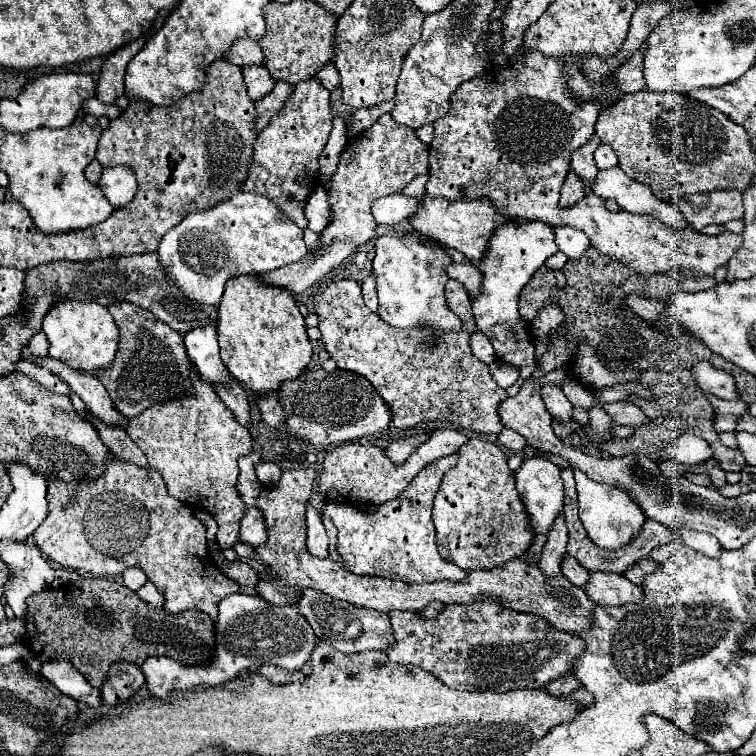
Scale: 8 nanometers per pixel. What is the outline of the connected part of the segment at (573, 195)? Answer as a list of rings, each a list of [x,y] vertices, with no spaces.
[[[569,169],[563,189],[561,189],[561,205],[569,207],[569,205],[581,201],[583,197],[585,197],[585,183],[579,177],[575,177],[575,173]]]

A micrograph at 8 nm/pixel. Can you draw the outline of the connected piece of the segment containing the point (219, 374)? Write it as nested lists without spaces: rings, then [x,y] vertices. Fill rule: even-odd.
[[[215,325],[195,329],[195,331],[187,333],[183,339],[187,345],[189,359],[195,363],[199,375],[205,381],[209,381],[209,383],[215,383],[217,379],[233,381],[233,377],[227,373],[227,369],[219,357]]]

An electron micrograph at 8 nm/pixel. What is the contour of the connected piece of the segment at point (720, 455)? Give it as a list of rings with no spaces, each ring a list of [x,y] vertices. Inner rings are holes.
[[[719,439],[713,444],[713,458],[726,472],[740,472],[746,465],[746,461],[739,449],[725,447]]]

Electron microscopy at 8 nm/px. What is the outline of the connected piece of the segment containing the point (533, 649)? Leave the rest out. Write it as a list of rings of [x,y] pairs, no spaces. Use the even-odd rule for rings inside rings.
[[[479,601],[479,605],[445,605],[433,621],[427,621],[413,611],[391,611],[389,619],[395,635],[395,643],[385,651],[389,661],[417,665],[441,679],[447,687],[459,691],[505,693],[511,689],[543,689],[547,683],[565,675],[571,669],[571,661],[583,649],[577,635],[551,629],[551,625],[547,625],[541,617],[503,609],[503,605],[495,605],[493,601]]]

